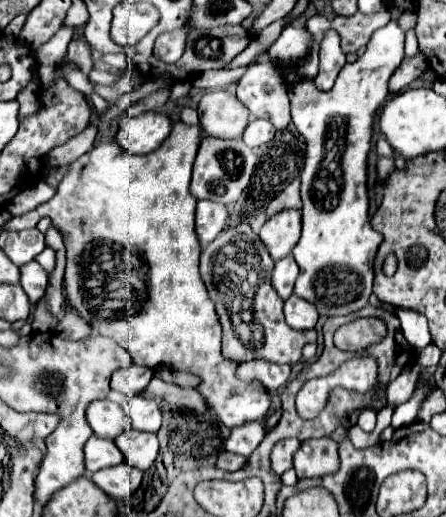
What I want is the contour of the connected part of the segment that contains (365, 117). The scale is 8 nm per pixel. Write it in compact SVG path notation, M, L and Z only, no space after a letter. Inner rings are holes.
M391 19L373 33L367 51L355 63L343 65L333 89L319 91L312 80L287 87L291 121L307 143L301 171L303 233L293 249L299 265L295 295L313 303L325 317L355 313L367 305L371 295L373 259L383 235L369 225L367 155L371 149L373 117L389 95L387 81L391 73L405 57L403 45L405 33Z

